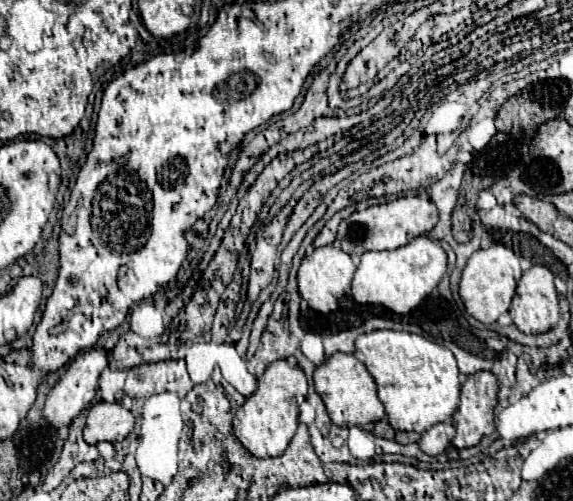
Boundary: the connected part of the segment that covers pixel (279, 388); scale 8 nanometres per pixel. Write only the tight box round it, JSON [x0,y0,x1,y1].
[233,360,307,458]

